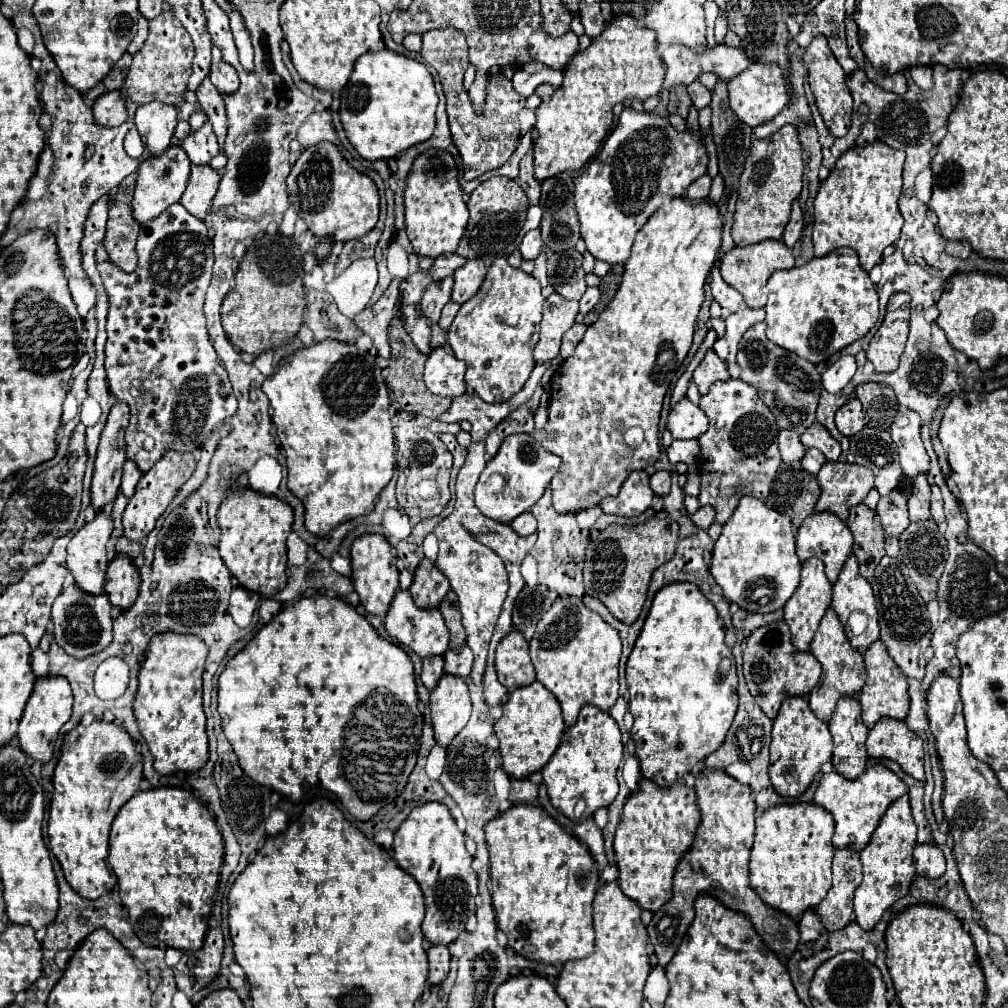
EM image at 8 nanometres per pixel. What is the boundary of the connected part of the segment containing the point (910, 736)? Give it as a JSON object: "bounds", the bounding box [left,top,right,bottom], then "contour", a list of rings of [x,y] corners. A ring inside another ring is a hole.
{"bounds":[867,720,925,782],"contour":[[[879,720],[869,730],[867,752],[873,758],[895,760],[905,774],[921,782],[925,780],[923,740],[915,732],[911,732],[903,720]]]}

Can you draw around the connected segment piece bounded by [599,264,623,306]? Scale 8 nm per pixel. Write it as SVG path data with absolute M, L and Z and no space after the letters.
M617 264L617 266L611 266L611 270L607 272L605 278L601 278L601 284L599 284L599 290L601 290L601 304L609 304L609 300L615 296L617 288L619 288L619 282L621 282L621 274L623 274L623 266Z

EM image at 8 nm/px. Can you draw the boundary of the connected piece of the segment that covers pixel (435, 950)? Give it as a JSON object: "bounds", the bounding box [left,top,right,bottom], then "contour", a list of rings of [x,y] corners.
{"bounds":[427,944,451,986],"contour":[[[437,944],[427,950],[427,956],[429,956],[429,978],[427,980],[431,986],[439,986],[449,974],[449,960],[451,960],[449,950],[447,946]]]}

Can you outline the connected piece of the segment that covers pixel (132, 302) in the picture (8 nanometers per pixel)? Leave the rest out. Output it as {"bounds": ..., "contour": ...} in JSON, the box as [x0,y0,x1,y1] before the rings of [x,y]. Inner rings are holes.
{"bounds":[99,204,237,472],"contour":[[[173,204],[167,208],[167,212],[163,212],[163,216],[141,224],[137,256],[139,264],[133,274],[125,274],[113,262],[99,264],[99,272],[111,302],[107,316],[109,338],[105,344],[105,372],[109,392],[129,406],[129,426],[125,430],[127,458],[133,460],[141,472],[147,472],[153,468],[159,456],[167,452],[167,448],[175,448],[179,452],[191,452],[199,448],[209,432],[237,410],[237,398],[233,396],[227,372],[209,340],[203,316],[205,292],[209,288],[213,268],[213,244],[207,236],[207,226],[191,216],[181,204]],[[181,404],[199,406],[201,422],[193,440],[187,440],[179,434],[175,412]]]}

